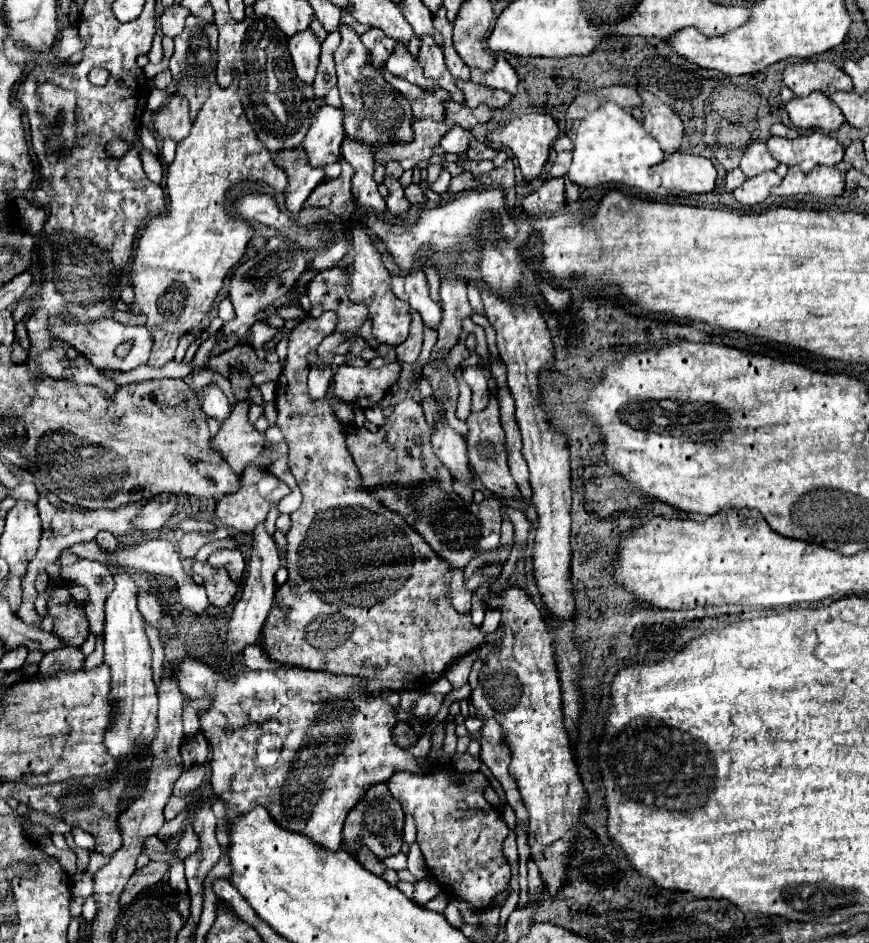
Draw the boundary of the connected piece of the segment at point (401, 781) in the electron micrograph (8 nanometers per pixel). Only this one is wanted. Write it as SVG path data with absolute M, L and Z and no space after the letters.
M440 766L422 776L410 772L396 772L388 780L388 788L392 796L402 804L404 814L414 816L418 830L418 846L440 886L452 892L454 896L468 900L476 910L486 910L492 902L492 896L504 890L510 882L510 866L502 854L502 842L508 836L509 829L506 828L499 811L484 800L482 790L488 784L488 780L480 772L462 774L460 778L462 784L452 782L452 766Z

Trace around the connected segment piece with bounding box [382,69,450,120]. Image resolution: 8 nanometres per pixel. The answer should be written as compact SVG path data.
M382 69L384 79L392 84L394 88L403 94L411 102L412 114L414 118L434 118L442 120L444 116L444 100L448 100L448 92L434 86L434 90L424 90L418 88L416 84L391 75L387 70Z

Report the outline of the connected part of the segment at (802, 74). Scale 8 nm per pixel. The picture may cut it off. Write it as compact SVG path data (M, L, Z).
M806 60L798 64L786 64L784 84L794 96L808 96L812 90L820 90L826 96L838 90L852 90L852 80L842 68L824 60Z

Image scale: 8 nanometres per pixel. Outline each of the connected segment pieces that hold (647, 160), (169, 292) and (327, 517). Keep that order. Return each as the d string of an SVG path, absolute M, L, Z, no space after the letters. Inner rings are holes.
M614 102L602 104L602 108L590 112L576 130L574 160L568 170L568 178L580 188L594 188L606 182L622 182L640 188L642 192L654 192L658 180L652 178L652 166L664 160L664 152L658 142L644 132L642 124L624 108Z
M238 76L228 88L212 84L210 96L200 108L192 132L178 142L176 158L168 166L170 208L146 226L132 264L132 286L136 294L132 312L148 316L146 328L154 338L148 364L158 368L174 358L178 338L204 318L218 296L224 276L242 258L254 230L238 222L226 210L224 192L238 180L258 180L282 192L288 176L272 160L272 152L258 140L238 98Z
M324 312L322 316L318 318L312 318L312 316L306 316L302 322L298 322L298 326L294 326L288 334L288 356L286 356L286 362L284 362L284 370L280 374L280 378L276 380L276 406L278 406L278 428L282 430L284 434L284 440L288 444L288 456L290 456L290 472L294 474L296 482L298 482L298 488L304 496L302 500L302 506L290 514L292 518L292 526L290 530L286 532L286 540L288 540L288 546L286 546L286 568L288 568L288 580L284 586L278 588L276 592L276 598L274 598L274 604L272 604L272 610L262 626L262 640L258 642L260 648L264 650L264 654L272 660L272 662L280 662L280 664L292 664L292 666L300 666L300 668L306 668L306 670L322 670L322 672L332 672L332 674L352 674L352 676L362 676L366 678L366 688L370 692L374 690L424 690L428 688L430 684L434 684L438 678L444 676L448 664L464 658L466 654L470 654L472 650L476 650L478 646L482 644L500 644L502 642L502 626L492 632L492 634L484 634L482 628L476 628L470 620L470 614L460 614L454 610L452 606L452 596L450 596L450 580L452 580L452 574L454 574L454 568L450 568L450 564L440 558L428 544L426 540L422 540L422 536L404 520L400 518L396 512L392 512L390 508L386 508L384 504L380 504L378 500L374 500L370 496L370 492L366 492L362 488L362 478L358 474L358 468L346 448L346 436L342 432L342 424L338 420L334 420L334 408L332 404L328 402L328 398L324 400L310 400L310 394L308 394L308 386L306 386L306 374L308 374L308 352L310 350L316 350L318 344L322 342L322 334L330 334L334 332L338 324L338 316L336 312ZM284 608L288 608L290 612L284 614Z

